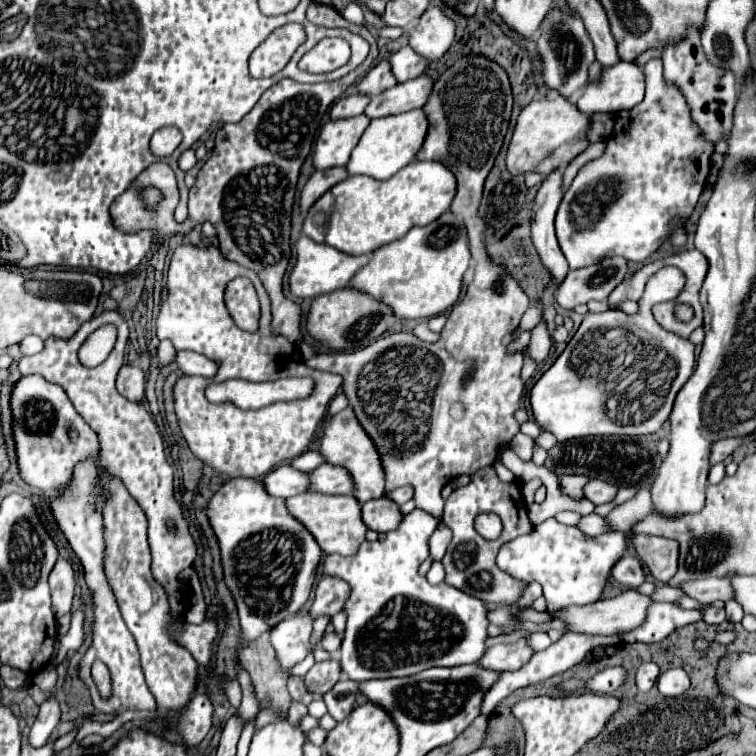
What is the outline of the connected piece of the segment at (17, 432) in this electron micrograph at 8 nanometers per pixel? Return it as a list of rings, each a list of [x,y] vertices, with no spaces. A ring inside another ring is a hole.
[[[38,374],[22,376],[10,394],[12,434],[16,444],[20,478],[44,494],[66,488],[72,478],[72,468],[98,452],[98,440],[92,428],[74,410],[70,398],[58,384],[50,384]]]

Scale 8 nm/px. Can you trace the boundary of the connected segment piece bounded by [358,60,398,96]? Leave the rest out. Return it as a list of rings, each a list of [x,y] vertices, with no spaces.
[[[382,60],[358,82],[358,92],[376,96],[378,92],[394,88],[396,84],[398,84],[398,80],[394,80],[394,74],[390,72],[390,62]]]

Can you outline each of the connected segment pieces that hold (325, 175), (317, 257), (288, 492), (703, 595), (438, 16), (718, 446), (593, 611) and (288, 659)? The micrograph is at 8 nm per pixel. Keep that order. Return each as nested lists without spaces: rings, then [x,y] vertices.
[[[342,166],[342,168],[328,168],[326,172],[314,172],[312,178],[308,180],[308,184],[304,186],[302,190],[302,196],[300,196],[300,208],[302,208],[302,214],[308,212],[308,208],[326,192],[330,190],[334,184],[342,182],[348,178],[348,170]]]
[[[302,236],[298,240],[296,250],[298,250],[298,258],[296,258],[296,266],[290,276],[290,290],[298,298],[316,298],[320,294],[328,294],[328,292],[346,288],[350,284],[350,280],[354,278],[354,274],[360,268],[364,268],[370,260],[370,256],[346,256],[346,254],[338,252],[336,248],[330,248],[328,244],[318,244],[318,242],[310,240],[308,236]]]
[[[290,464],[278,466],[274,472],[264,476],[264,486],[272,496],[290,498],[310,490],[310,480],[306,480],[306,472],[298,472]]]
[[[730,572],[730,576],[722,576],[722,578],[704,578],[704,580],[692,580],[682,584],[680,588],[694,600],[698,600],[700,604],[710,604],[716,600],[722,602],[730,602],[734,600],[734,592],[730,592],[730,580],[734,578],[734,572]]]
[[[430,6],[418,20],[414,32],[410,32],[410,46],[430,62],[438,60],[454,42],[456,24],[440,8]]]
[[[744,436],[744,438],[726,438],[726,440],[714,442],[710,446],[710,466],[724,462],[740,446],[740,442],[744,442],[744,440],[748,440],[748,436]]]
[[[626,590],[610,600],[598,600],[596,604],[586,604],[586,606],[570,606],[564,608],[562,612],[558,612],[552,618],[560,618],[564,622],[570,624],[570,632],[586,632],[586,634],[622,634],[628,632],[632,628],[638,628],[644,624],[646,620],[646,610],[654,604],[654,600],[650,596],[644,596],[636,590]]]
[[[310,614],[282,620],[270,632],[270,642],[278,652],[280,664],[290,670],[312,652],[312,620]]]

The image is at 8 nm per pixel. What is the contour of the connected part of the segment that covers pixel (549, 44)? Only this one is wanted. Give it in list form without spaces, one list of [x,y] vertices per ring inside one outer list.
[[[552,8],[538,30],[538,52],[544,60],[544,82],[562,96],[570,98],[574,90],[588,80],[588,66],[594,62],[594,46],[580,18],[564,16],[558,8]]]

